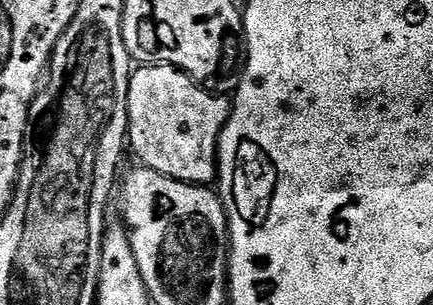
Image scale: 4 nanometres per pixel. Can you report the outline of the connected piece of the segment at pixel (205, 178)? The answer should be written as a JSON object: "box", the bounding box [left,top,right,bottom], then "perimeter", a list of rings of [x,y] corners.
{"box":[127,64,231,186],"perimeter":[[[166,64],[138,67],[129,77],[127,144],[144,167],[184,184],[209,186],[217,178],[217,144],[229,120],[231,100],[201,88],[192,76]]]}

